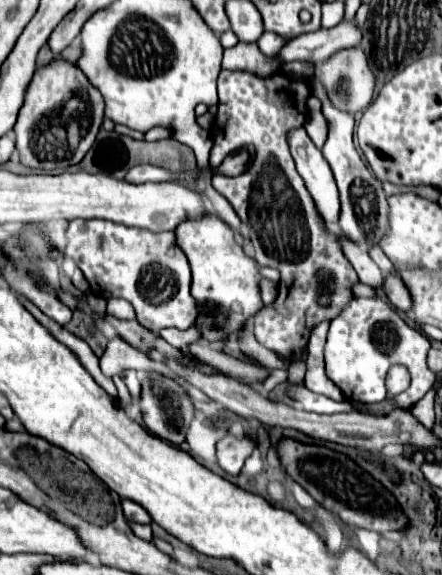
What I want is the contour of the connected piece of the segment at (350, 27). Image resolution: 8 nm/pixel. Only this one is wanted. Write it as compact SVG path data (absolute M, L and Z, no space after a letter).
M342 21L332 29L318 29L314 33L294 37L276 53L276 57L282 63L310 59L314 63L322 63L326 61L326 57L338 53L338 49L358 47L360 37L360 29L354 25L354 21Z

